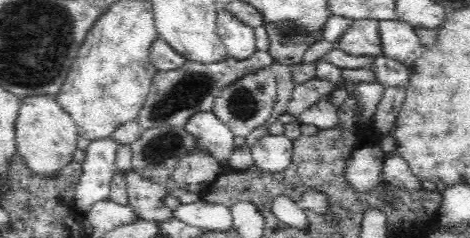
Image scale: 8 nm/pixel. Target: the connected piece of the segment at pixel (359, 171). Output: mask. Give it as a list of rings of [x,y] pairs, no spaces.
[[[371,140],[371,142],[355,148],[351,155],[347,179],[359,191],[372,189],[380,179],[385,160],[384,152],[379,143]]]

